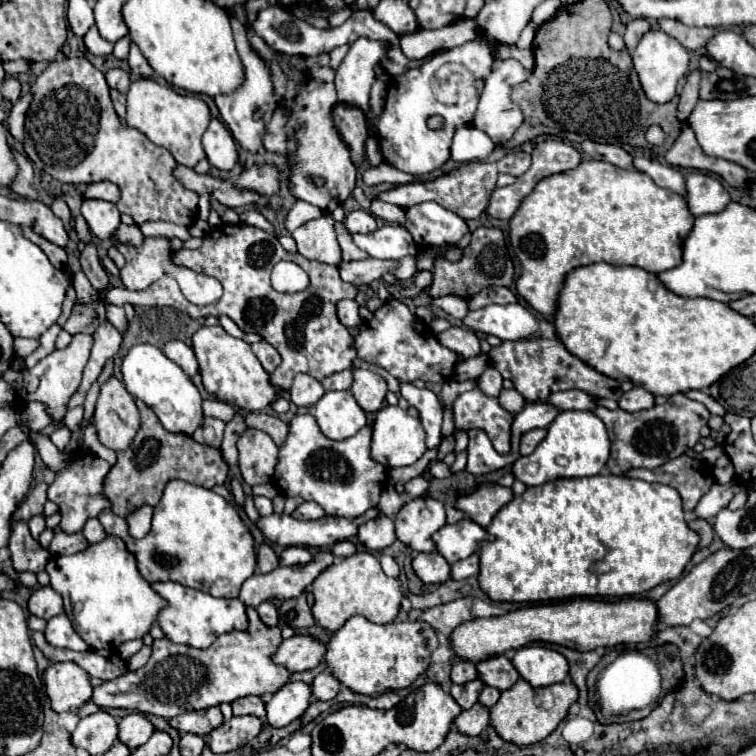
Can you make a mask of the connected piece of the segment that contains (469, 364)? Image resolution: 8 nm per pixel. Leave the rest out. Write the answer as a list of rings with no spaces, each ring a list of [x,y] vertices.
[[[473,357],[473,359],[467,359],[465,363],[461,363],[455,369],[455,381],[467,381],[467,379],[479,377],[483,373],[483,369],[487,367],[487,361],[489,361],[489,357]]]

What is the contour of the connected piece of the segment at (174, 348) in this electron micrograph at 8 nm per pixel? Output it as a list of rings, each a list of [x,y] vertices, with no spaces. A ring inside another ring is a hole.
[[[181,341],[167,343],[165,349],[163,349],[163,353],[165,353],[171,361],[175,361],[175,363],[185,371],[185,375],[193,377],[193,375],[199,371],[199,367],[197,367],[197,359],[195,359],[195,353],[193,353],[193,349],[187,347],[185,343],[181,343]]]

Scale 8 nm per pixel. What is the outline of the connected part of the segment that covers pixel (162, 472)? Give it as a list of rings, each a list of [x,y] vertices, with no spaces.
[[[135,401],[141,413],[141,429],[137,431],[131,447],[127,451],[117,453],[117,463],[111,467],[103,481],[103,495],[111,503],[117,515],[127,517],[131,511],[139,509],[141,505],[157,505],[165,483],[171,479],[183,479],[201,487],[215,487],[223,485],[229,475],[229,465],[225,463],[221,449],[201,445],[189,435],[177,435],[163,429],[161,421],[143,401]]]

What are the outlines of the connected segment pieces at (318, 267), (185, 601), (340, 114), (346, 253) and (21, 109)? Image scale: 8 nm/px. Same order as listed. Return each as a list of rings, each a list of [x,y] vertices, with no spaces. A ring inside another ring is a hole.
[[[223,223],[211,229],[203,237],[203,245],[199,249],[193,249],[193,251],[181,249],[173,253],[173,263],[217,279],[223,285],[223,297],[207,307],[197,307],[183,297],[175,279],[165,277],[151,291],[111,289],[105,293],[103,303],[105,305],[111,303],[119,307],[123,307],[125,303],[149,305],[149,307],[167,305],[189,315],[191,319],[209,317],[209,315],[215,315],[215,317],[227,315],[239,325],[241,331],[259,333],[267,343],[271,343],[279,351],[281,365],[271,373],[271,385],[281,391],[287,391],[291,387],[293,377],[297,373],[307,373],[315,377],[317,381],[323,381],[325,377],[337,371],[351,369],[351,363],[357,357],[357,351],[353,347],[353,337],[349,329],[341,325],[341,321],[337,319],[337,303],[345,298],[355,299],[357,288],[351,283],[345,283],[339,277],[337,265],[333,267],[325,263],[313,263],[309,259],[301,259],[299,253],[291,255],[281,247],[275,233],[269,233],[245,223],[239,223],[239,225]],[[279,261],[293,261],[301,265],[303,271],[309,275],[309,287],[299,293],[275,291],[269,283],[269,275],[275,263]]]
[[[157,581],[157,583],[151,583],[151,587],[159,597],[167,601],[167,605],[157,615],[157,625],[163,629],[165,637],[171,639],[173,643],[205,649],[209,647],[209,643],[213,643],[217,635],[229,633],[233,629],[245,631],[247,627],[245,605],[239,599],[217,599],[209,593],[203,593],[173,581]]]
[[[337,103],[333,107],[333,121],[339,129],[339,135],[343,143],[351,151],[351,161],[355,167],[361,167],[365,163],[365,141],[369,137],[369,127],[365,113],[357,107]]]
[[[335,223],[335,231],[337,231],[337,239],[339,239],[339,247],[343,251],[343,261],[361,261],[367,259],[369,255],[365,255],[365,251],[361,251],[359,247],[353,247],[353,243],[349,243],[347,237],[347,229],[343,223]]]
[[[29,93],[23,95],[9,111],[9,117],[7,117],[7,125],[9,125],[9,133],[15,141],[23,141],[23,123],[25,123],[25,111],[29,107]]]

